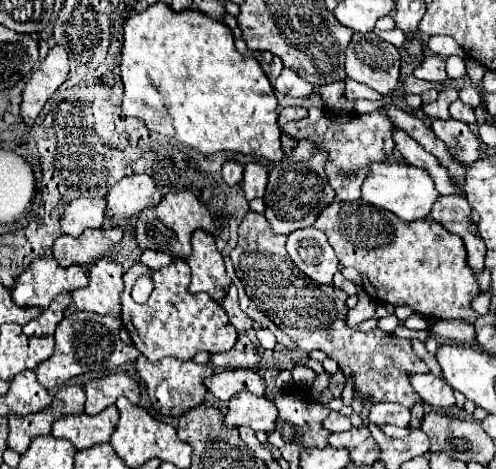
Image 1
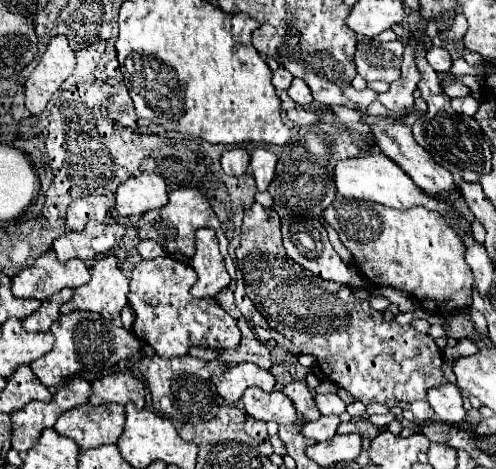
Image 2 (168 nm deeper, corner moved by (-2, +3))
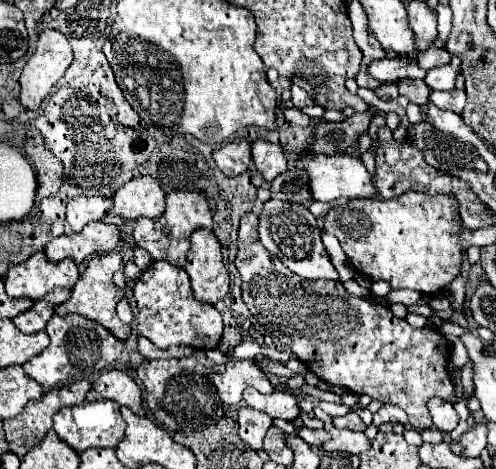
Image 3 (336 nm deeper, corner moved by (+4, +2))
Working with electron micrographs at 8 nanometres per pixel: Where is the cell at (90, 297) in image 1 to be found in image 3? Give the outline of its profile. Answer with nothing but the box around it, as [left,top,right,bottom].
[54,253,130,341]

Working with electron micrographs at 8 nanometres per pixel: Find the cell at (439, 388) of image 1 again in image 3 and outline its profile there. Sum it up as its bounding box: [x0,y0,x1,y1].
[428,397,460,433]

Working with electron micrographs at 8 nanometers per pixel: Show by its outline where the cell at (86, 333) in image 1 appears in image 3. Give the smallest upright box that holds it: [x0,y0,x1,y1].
[22,315,124,387]

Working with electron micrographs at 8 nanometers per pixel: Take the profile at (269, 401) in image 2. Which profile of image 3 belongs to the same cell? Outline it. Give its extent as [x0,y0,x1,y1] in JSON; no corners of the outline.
[244,387,300,421]

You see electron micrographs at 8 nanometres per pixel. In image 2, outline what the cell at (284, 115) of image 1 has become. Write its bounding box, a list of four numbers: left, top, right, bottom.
[286,106,318,126]

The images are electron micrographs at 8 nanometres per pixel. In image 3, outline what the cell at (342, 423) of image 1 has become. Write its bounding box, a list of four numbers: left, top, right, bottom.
[298,427,330,447]

